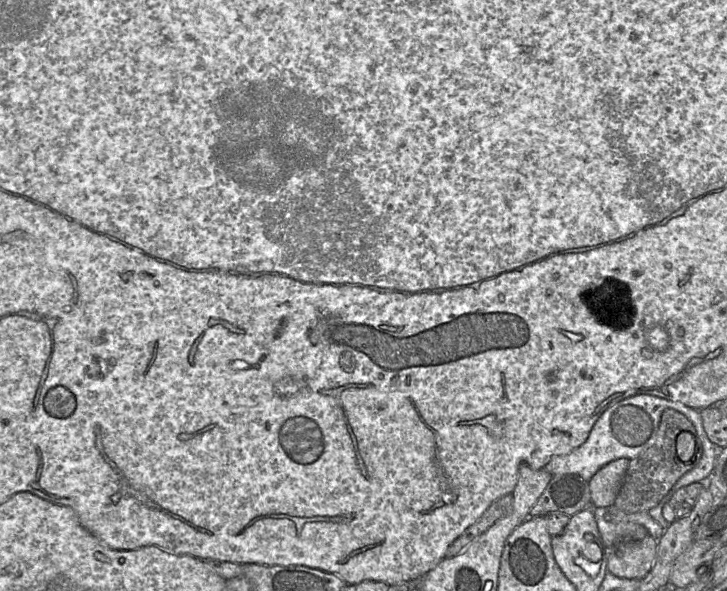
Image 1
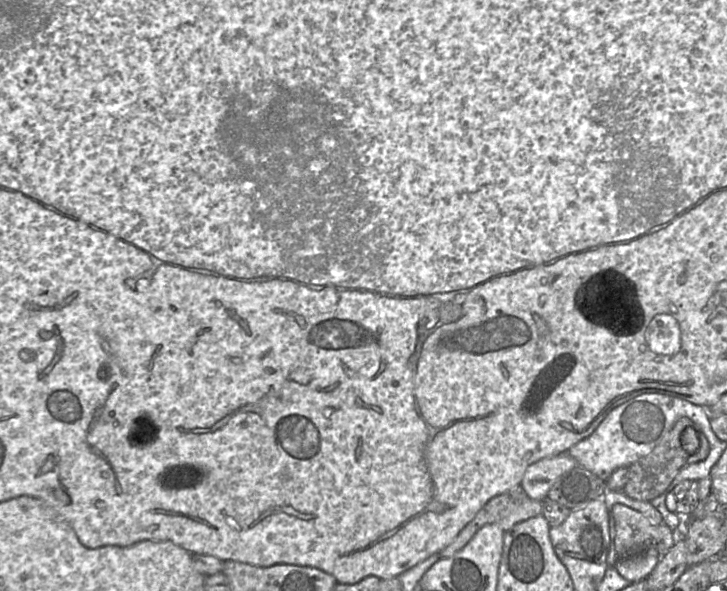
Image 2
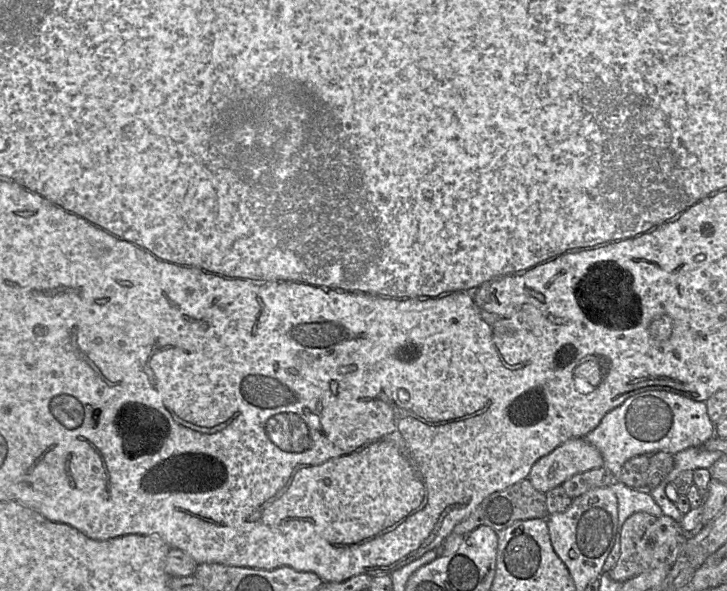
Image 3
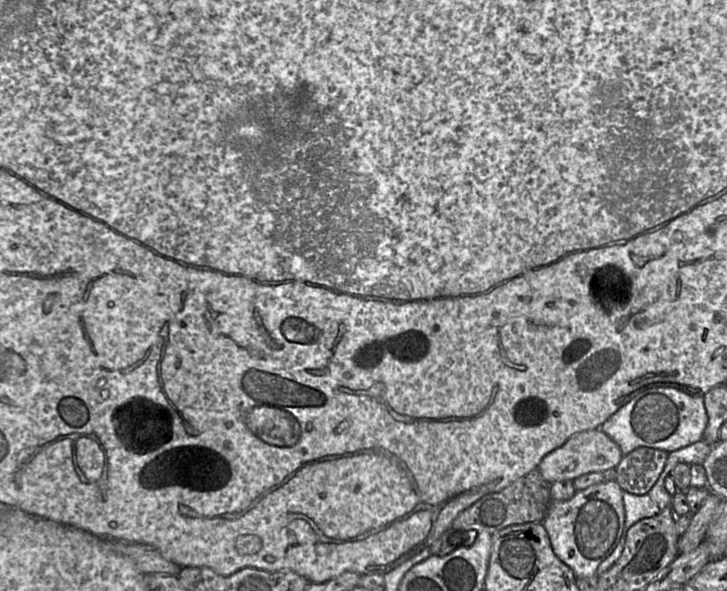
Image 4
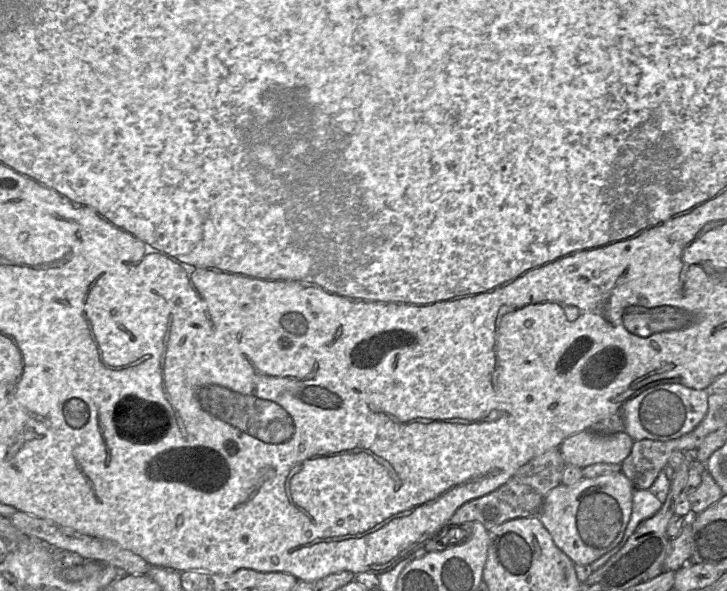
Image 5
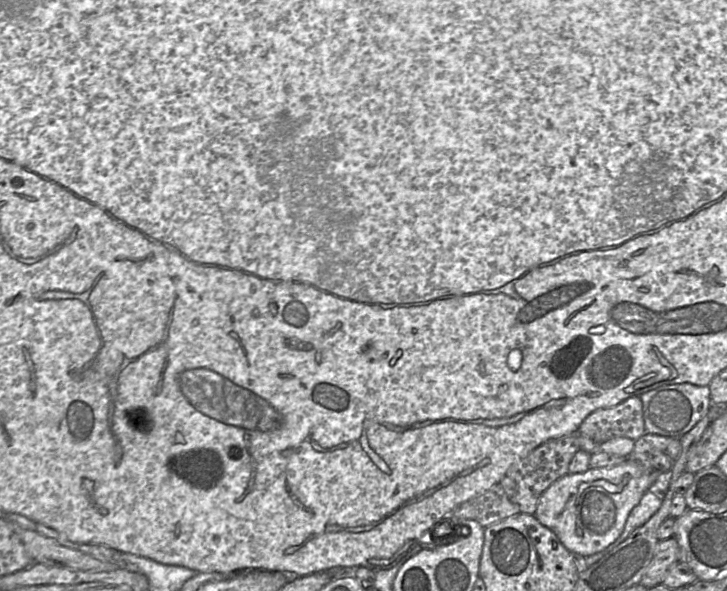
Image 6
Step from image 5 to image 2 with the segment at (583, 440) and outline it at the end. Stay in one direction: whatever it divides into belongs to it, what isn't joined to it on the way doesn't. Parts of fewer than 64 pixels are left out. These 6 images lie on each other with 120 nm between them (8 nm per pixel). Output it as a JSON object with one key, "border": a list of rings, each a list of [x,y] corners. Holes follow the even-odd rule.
{"border":[[[567,452],[543,458],[527,467],[520,486],[531,499],[543,501],[557,479],[576,467],[578,467],[577,461]]]}

